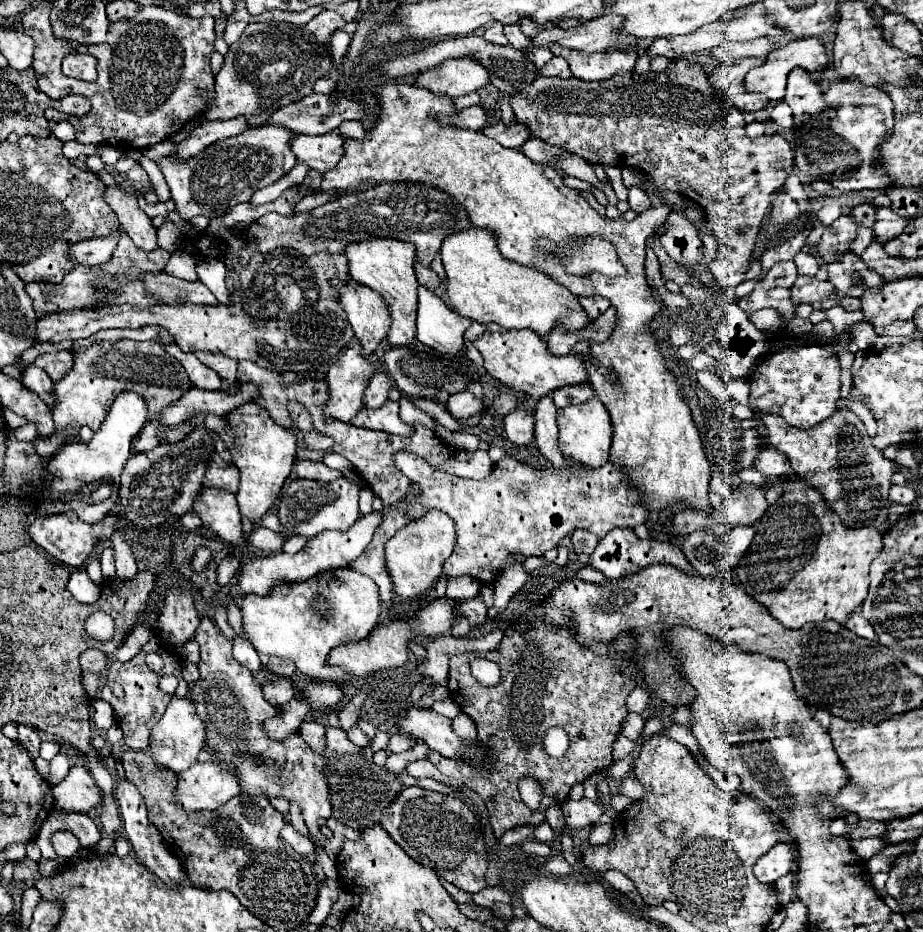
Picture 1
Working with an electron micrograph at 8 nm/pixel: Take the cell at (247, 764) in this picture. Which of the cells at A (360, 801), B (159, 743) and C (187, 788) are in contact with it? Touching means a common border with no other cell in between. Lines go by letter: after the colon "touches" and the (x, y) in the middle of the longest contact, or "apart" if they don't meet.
A: touches (327, 784)
B: touches (199, 718)
C: touches (236, 777)

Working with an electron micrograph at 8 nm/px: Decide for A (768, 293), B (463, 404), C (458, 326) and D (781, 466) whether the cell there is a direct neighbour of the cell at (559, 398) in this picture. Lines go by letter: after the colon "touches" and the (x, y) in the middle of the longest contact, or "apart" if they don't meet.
A: apart
B: apart
C: apart
D: apart

